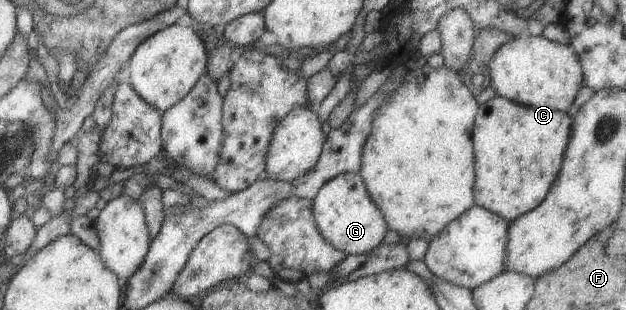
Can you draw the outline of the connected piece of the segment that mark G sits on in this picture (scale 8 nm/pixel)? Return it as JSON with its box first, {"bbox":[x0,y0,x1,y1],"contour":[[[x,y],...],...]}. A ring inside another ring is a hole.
{"bbox":[312,172,388,255],"contour":[[[357,172],[338,174],[322,184],[312,198],[312,213],[322,239],[347,255],[368,253],[382,242],[388,231],[381,211],[370,199],[365,183]]]}

